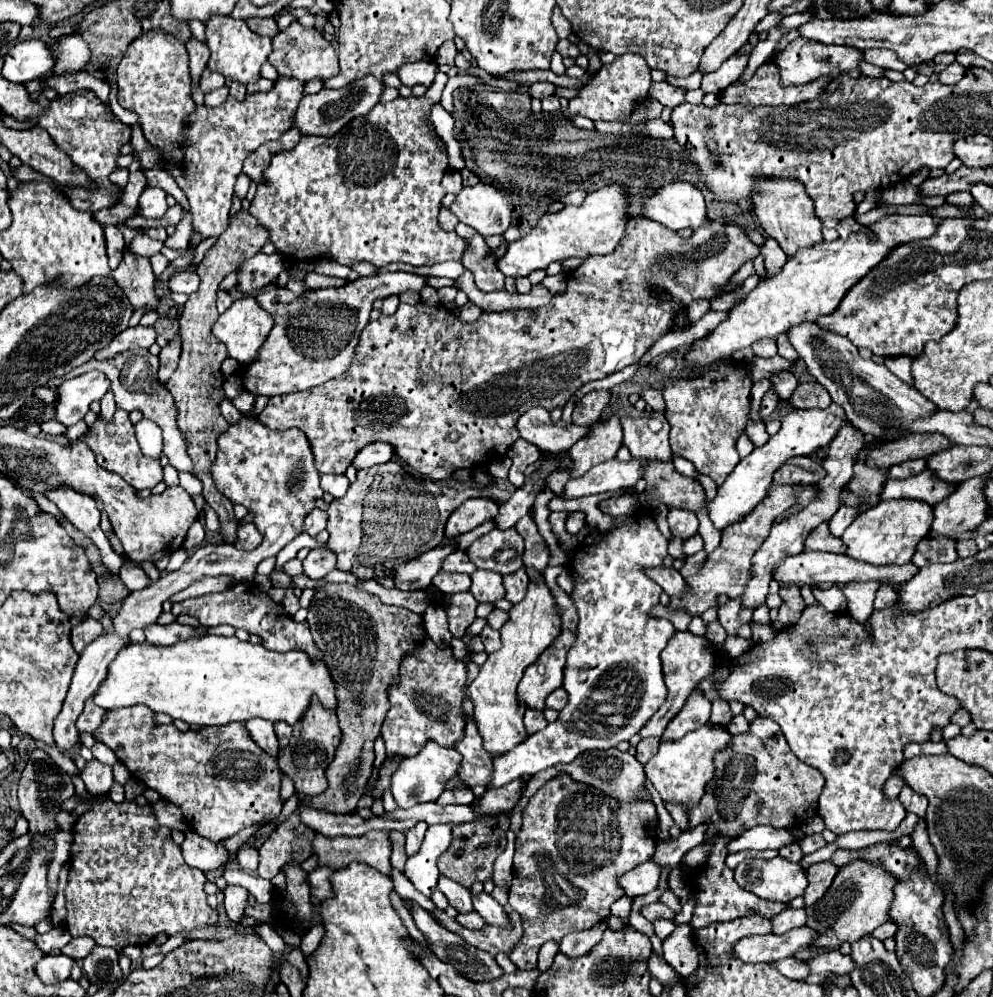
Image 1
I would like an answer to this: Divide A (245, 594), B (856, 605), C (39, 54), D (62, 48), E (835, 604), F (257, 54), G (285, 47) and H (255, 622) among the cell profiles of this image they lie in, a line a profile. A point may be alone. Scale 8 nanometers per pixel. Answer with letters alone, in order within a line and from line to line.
A H
B
C
D
E
F
G

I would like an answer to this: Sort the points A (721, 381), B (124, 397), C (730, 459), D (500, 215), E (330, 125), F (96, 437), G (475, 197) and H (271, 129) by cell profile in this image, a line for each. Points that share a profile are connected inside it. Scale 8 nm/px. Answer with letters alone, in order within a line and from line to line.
A C
B
D G
E
F
H

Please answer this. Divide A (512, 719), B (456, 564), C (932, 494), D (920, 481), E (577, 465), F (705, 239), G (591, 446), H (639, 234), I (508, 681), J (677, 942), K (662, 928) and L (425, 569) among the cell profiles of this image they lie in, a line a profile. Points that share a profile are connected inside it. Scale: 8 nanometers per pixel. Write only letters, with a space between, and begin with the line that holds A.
A I
B
C D
E G
F H
J
K
L

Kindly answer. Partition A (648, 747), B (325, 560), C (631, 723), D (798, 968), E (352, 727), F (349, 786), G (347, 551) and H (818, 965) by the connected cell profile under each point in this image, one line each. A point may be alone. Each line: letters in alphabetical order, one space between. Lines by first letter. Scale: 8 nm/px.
A
B
C
D
E F
G
H

